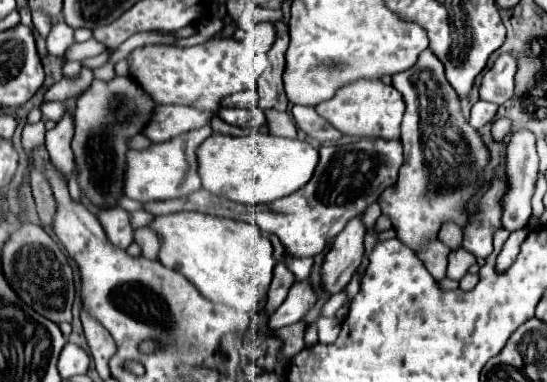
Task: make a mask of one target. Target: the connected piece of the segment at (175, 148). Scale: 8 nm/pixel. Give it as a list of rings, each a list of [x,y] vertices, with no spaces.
[[[206,126],[202,130],[194,130],[190,134],[182,134],[172,138],[170,142],[152,144],[148,150],[130,150],[128,152],[128,168],[126,168],[126,186],[124,194],[138,202],[158,202],[172,198],[186,198],[196,190],[202,190],[202,182],[196,170],[196,146],[202,144],[212,130]]]

